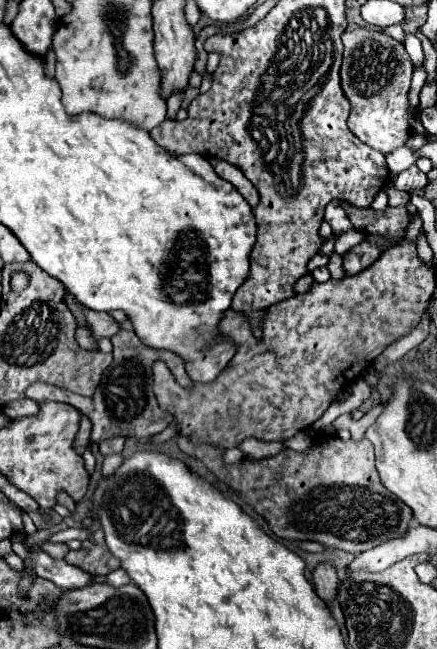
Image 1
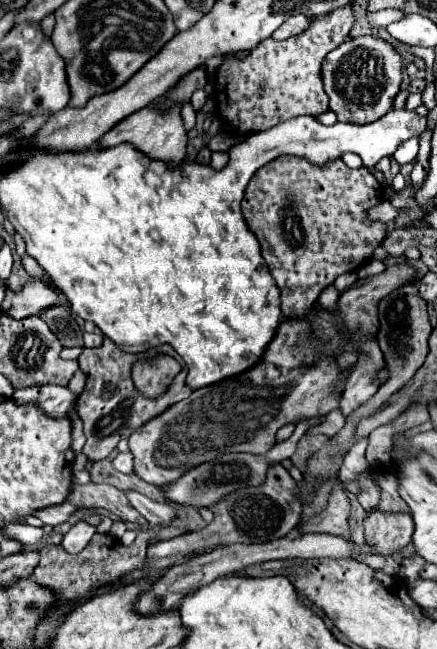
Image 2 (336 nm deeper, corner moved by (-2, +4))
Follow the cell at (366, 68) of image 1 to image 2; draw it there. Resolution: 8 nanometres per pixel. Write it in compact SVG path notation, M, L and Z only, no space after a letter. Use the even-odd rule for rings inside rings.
M359 36L359 38L349 38L335 50L331 50L323 62L323 84L325 92L329 96L329 108L337 114L339 122L355 122L355 124L369 124L379 120L387 110L393 108L393 100L399 92L401 80L403 80L403 54L389 44L387 40L379 36Z

